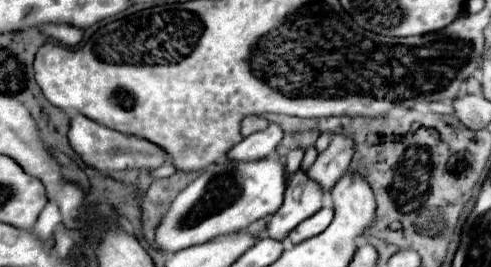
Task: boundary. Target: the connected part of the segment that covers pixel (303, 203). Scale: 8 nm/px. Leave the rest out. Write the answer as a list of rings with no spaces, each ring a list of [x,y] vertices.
[[[305,171],[293,173],[283,205],[267,225],[267,235],[277,241],[287,239],[289,231],[323,207],[323,195],[323,189],[311,181]]]

